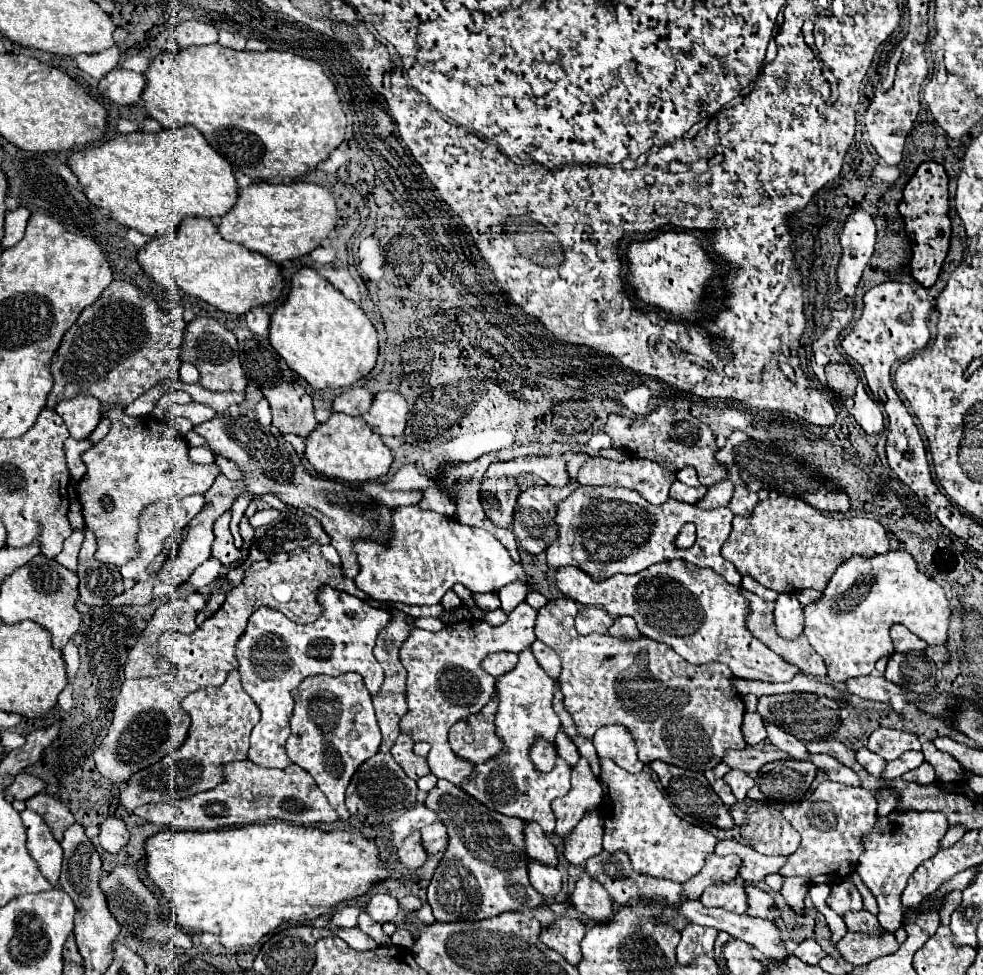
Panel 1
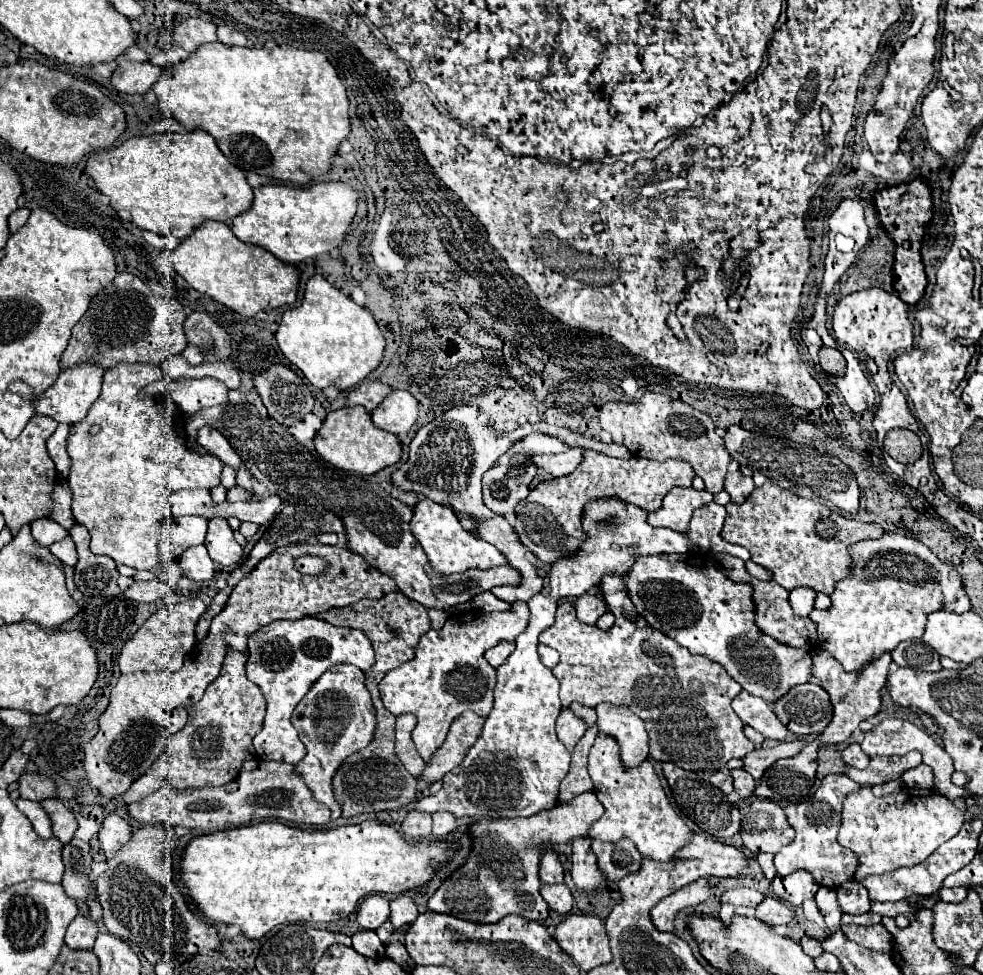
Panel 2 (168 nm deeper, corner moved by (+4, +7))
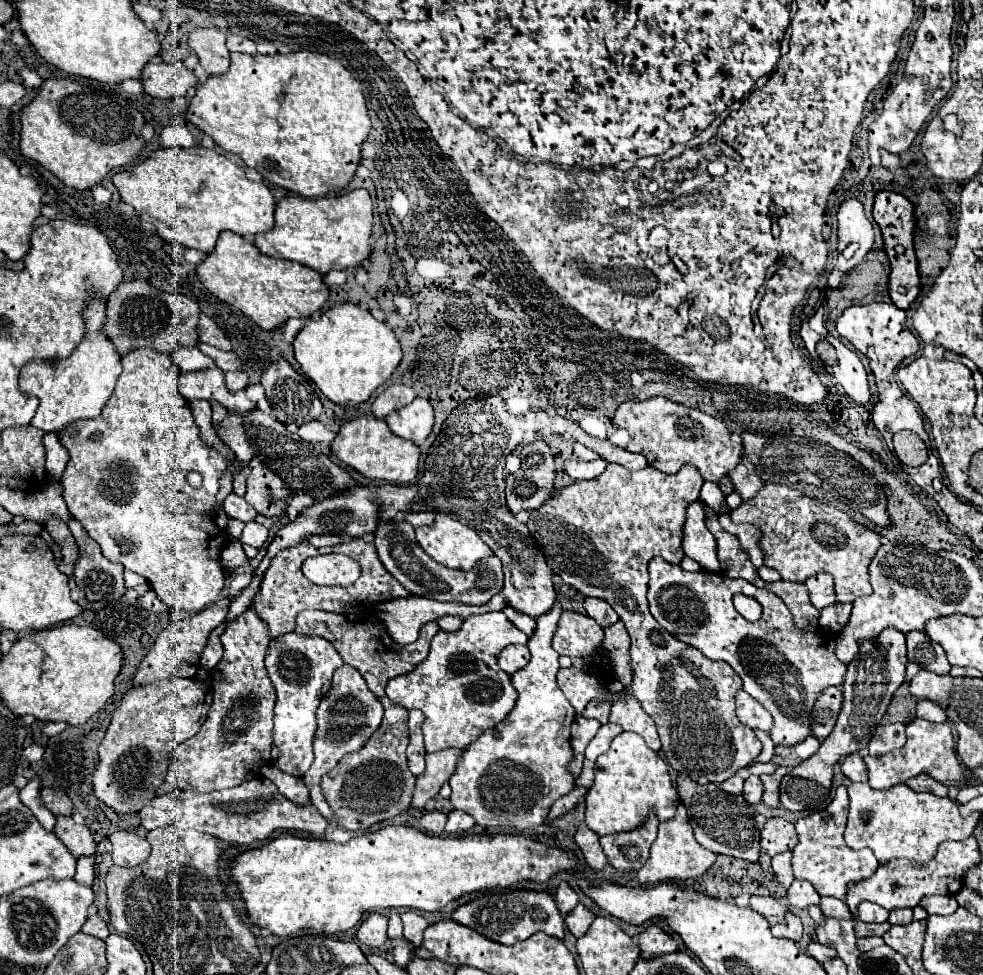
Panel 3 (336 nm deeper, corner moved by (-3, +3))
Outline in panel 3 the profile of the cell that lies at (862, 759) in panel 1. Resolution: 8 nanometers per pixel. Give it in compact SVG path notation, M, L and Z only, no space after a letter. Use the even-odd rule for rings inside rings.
M854 753L842 761L842 773L854 783L856 781L868 781L868 769L866 769L866 765L858 753Z

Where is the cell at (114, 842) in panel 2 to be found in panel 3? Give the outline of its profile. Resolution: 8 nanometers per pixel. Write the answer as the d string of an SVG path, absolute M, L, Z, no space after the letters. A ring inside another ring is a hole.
M116 831L108 839L112 843L112 861L120 867L142 865L152 851L146 839L128 831Z

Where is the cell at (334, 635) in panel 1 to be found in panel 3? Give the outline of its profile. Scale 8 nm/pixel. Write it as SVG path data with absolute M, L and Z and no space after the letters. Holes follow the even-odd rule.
M286 633L284 637L276 637L270 647L268 647L268 655L266 655L266 669L268 669L268 677L272 679L272 685L276 689L276 707L274 707L274 745L272 745L272 763L282 769L284 773L302 777L308 767L312 765L314 753L312 753L312 741L314 741L314 733L316 733L316 709L322 701L322 697L328 693L330 685L332 685L332 675L334 671L344 665L340 653L336 653L336 649L332 647L332 643L322 641L320 637L304 637L298 633Z

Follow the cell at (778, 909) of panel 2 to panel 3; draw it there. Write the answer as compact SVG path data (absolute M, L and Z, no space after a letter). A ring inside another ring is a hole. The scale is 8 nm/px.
M788 913L786 915L786 925L774 925L772 927L772 933L776 937L782 937L782 939L790 939L790 941L800 941L802 939L802 923L800 919L794 915L794 913Z

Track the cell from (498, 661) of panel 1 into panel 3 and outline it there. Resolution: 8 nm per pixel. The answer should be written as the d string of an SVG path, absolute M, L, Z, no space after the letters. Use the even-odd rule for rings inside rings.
M508 645L506 649L502 649L498 657L498 665L502 671L512 675L528 663L528 657L530 657L530 651L526 645Z

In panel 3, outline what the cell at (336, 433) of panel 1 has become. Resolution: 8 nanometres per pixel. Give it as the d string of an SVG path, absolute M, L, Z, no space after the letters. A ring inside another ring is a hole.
M362 415L354 421L348 421L342 425L338 431L334 443L332 443L332 453L352 469L356 469L360 475L368 479L382 479L382 481L396 481L400 485L406 485L416 479L418 475L418 459L420 459L420 449L398 435L394 435L384 419L378 419L374 415Z

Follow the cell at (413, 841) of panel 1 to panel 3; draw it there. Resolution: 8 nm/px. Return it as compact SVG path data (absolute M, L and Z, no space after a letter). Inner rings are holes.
M434 809L434 811L428 811L422 819L420 819L420 825L428 831L428 833L434 833L434 835L442 835L444 833L444 825L446 825L446 813L442 813L440 809Z

